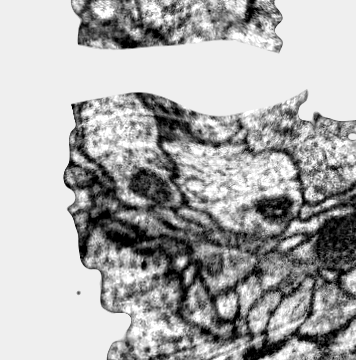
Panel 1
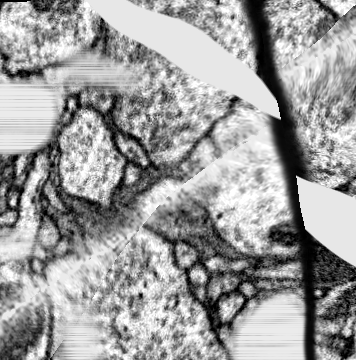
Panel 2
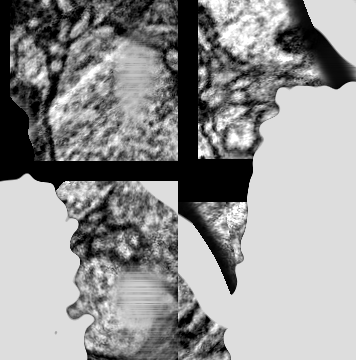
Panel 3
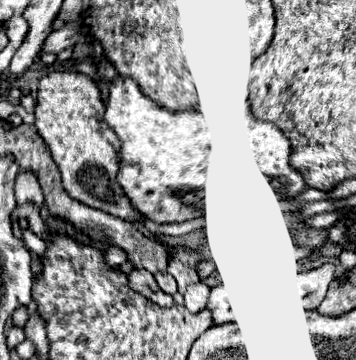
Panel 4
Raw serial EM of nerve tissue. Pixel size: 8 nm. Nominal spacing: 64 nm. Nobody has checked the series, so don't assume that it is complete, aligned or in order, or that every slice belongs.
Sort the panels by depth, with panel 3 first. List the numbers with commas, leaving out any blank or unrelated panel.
3, 2, 1, 4

